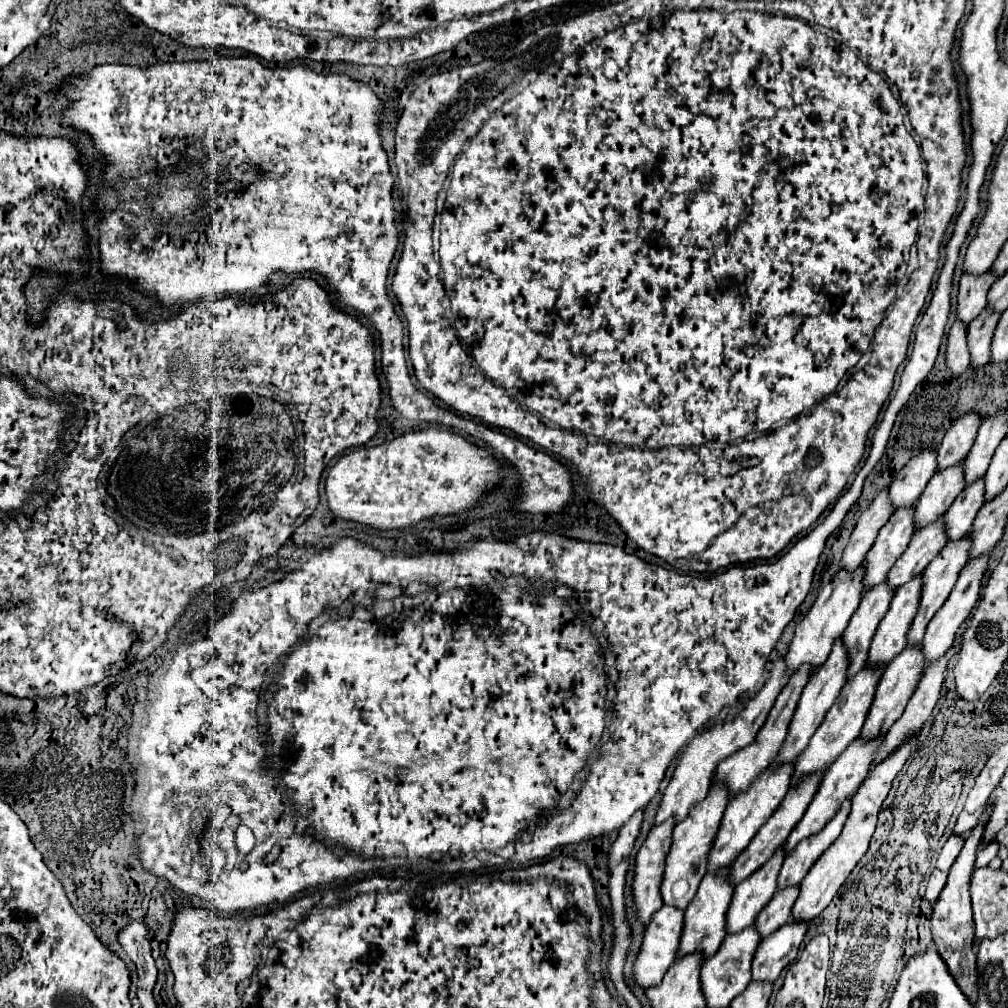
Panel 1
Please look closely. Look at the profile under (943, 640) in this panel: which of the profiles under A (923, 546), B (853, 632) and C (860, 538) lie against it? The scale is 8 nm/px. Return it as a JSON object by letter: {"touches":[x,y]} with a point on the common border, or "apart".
{"A":"apart","B":"apart","C":"apart"}

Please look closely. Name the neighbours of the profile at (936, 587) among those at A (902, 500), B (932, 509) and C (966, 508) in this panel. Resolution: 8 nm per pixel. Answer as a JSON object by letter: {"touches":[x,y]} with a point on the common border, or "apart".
{"A":"apart","B":"apart","C":{"touches":[957,541]}}

